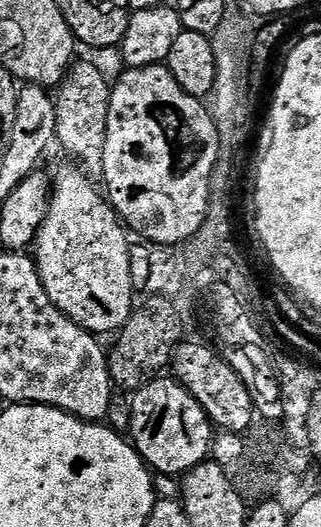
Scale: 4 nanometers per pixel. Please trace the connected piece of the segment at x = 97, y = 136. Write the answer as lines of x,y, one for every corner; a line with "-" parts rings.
74,63
56,91
56,139
73,157
77,158
85,174
93,180
105,177
107,114
111,86
93,64

